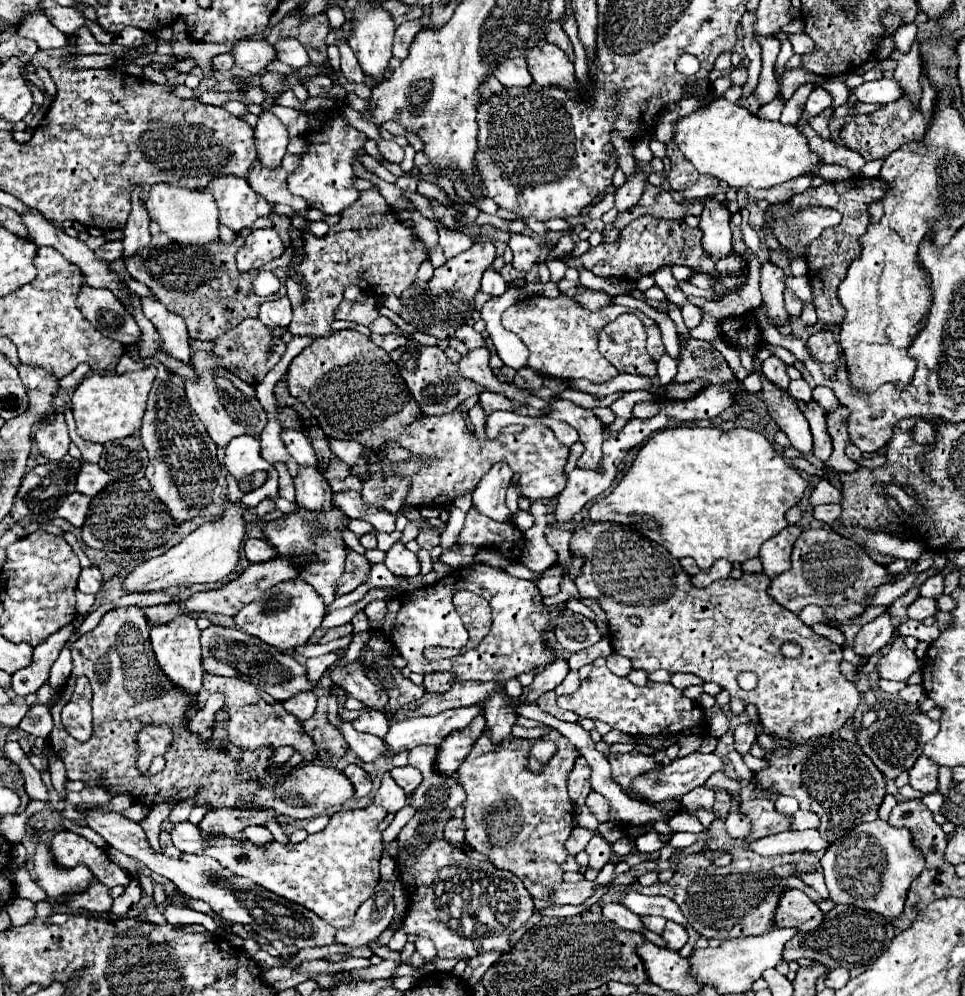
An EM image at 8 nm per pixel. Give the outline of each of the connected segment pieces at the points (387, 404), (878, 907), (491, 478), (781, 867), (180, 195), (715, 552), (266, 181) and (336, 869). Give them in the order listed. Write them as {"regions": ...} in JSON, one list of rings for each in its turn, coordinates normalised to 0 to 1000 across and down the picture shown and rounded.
{"regions":[[[[350,331],[344,333],[340,341],[325,341],[303,361],[296,384],[301,388],[301,396],[317,406],[336,436],[348,442],[369,442],[377,448],[394,450],[398,442],[410,442],[410,438],[415,438],[415,434],[419,434],[419,430],[423,430],[427,422],[439,418],[435,414],[435,408],[431,408],[431,402],[427,402],[427,396],[423,394],[423,388],[419,386],[419,380],[415,378],[415,371],[410,369],[402,353],[390,349],[390,345],[385,345],[381,337],[369,331]]],[[[916,823],[891,827],[866,847],[862,847],[850,863],[856,880],[860,902],[866,908],[887,908],[924,924],[935,918],[939,896],[958,871],[958,859],[945,847],[939,831],[924,831]]],[[[512,466],[508,474],[499,480],[495,490],[491,492],[491,508],[495,514],[508,518],[516,524],[526,524],[531,520],[528,512],[524,510],[524,490],[528,488],[531,472],[526,466]]],[[[775,803],[767,807],[767,815],[777,821],[779,833],[771,843],[763,843],[752,835],[752,819],[746,819],[740,823],[738,831],[732,835],[734,837],[734,851],[750,851],[759,857],[759,867],[752,871],[723,871],[723,873],[703,873],[698,876],[696,884],[678,890],[663,890],[661,886],[655,888],[663,898],[686,898],[696,902],[707,918],[711,920],[713,928],[730,942],[769,942],[769,940],[788,940],[798,934],[804,908],[808,898],[815,894],[812,884],[817,880],[825,880],[825,873],[831,876],[846,876],[848,859],[841,855],[829,855],[829,857],[808,857],[808,859],[785,859],[777,855],[773,849],[779,843],[785,843],[796,837],[812,835],[819,831],[819,819],[806,817],[802,811],[800,803]]],[[[160,185],[153,193],[151,207],[155,211],[155,219],[166,225],[168,233],[180,239],[187,247],[209,247],[216,243],[226,243],[226,213],[220,195],[176,187],[176,185]]],[[[703,428],[703,430],[692,430],[692,432],[684,432],[680,434],[659,456],[659,462],[657,466],[651,470],[651,474],[647,476],[647,480],[638,486],[638,490],[630,496],[630,498],[624,498],[616,504],[616,508],[611,510],[611,522],[613,524],[642,524],[642,526],[649,526],[649,528],[655,528],[659,534],[667,536],[669,540],[686,546],[696,558],[701,560],[709,560],[709,558],[715,558],[721,562],[721,566],[732,572],[740,566],[740,562],[744,560],[752,560],[754,564],[771,564],[775,560],[785,560],[785,552],[788,548],[804,538],[810,530],[817,528],[815,524],[815,514],[817,510],[825,508],[831,498],[833,498],[833,492],[837,490],[837,484],[827,476],[825,470],[819,468],[819,464],[783,432],[775,432],[775,430],[763,430],[759,434],[746,434],[744,430],[723,430],[723,428]]],[[[296,155],[292,159],[290,169],[286,169],[286,171],[278,171],[278,169],[263,163],[255,181],[280,205],[282,203],[284,205],[301,205],[309,211],[311,217],[315,217],[319,211],[319,205],[315,205],[315,199],[303,197],[296,189],[296,177],[307,169],[307,165],[311,165],[311,157],[305,157],[305,155]]],[[[383,807],[377,813],[356,813],[348,815],[338,833],[319,839],[311,847],[288,847],[280,845],[274,849],[261,847],[259,843],[247,845],[238,841],[220,841],[216,849],[207,837],[207,831],[197,825],[180,827],[176,839],[187,855],[195,857],[216,857],[228,863],[228,867],[247,880],[259,882],[261,886],[274,890],[276,894],[317,910],[336,926],[346,932],[365,930],[367,918],[375,906],[385,900],[394,884],[392,867],[396,861],[396,835],[392,827],[400,821],[398,811]]]]}

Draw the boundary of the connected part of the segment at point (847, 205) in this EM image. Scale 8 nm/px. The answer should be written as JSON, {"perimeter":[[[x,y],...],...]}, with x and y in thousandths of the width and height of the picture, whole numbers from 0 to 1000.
{"perimeter":[[[885,177],[881,181],[875,183],[854,183],[848,189],[837,189],[835,193],[823,197],[819,203],[823,209],[833,209],[833,207],[856,207],[856,209],[864,209],[873,215],[873,223],[864,229],[856,229],[848,241],[844,241],[837,249],[837,279],[839,279],[839,287],[844,293],[844,307],[848,313],[848,321],[854,323],[856,327],[862,325],[870,325],[875,319],[875,309],[866,297],[868,285],[877,279],[877,271],[881,267],[883,261],[887,261],[891,257],[891,237],[897,233],[899,225],[902,225],[902,215],[899,215],[899,207],[906,201],[912,201],[912,197],[916,197],[918,193],[918,183],[912,179],[893,179],[893,177]]]}

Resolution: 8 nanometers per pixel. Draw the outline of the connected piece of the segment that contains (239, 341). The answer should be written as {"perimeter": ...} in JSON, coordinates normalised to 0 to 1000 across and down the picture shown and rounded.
{"perimeter":[[[257,319],[251,325],[247,325],[245,329],[238,329],[232,337],[228,337],[224,341],[224,347],[222,347],[226,363],[234,371],[245,376],[249,382],[253,382],[261,388],[274,382],[274,378],[288,365],[294,351],[296,351],[296,345],[290,339],[284,339],[282,331],[276,329],[267,319],[263,319],[263,321]]]}

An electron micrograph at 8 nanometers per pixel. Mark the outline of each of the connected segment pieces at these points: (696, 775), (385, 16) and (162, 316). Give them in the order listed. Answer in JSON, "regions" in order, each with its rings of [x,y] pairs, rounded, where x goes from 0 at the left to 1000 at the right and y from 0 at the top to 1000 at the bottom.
{"regions":[[[[719,755],[711,761],[698,763],[694,769],[661,779],[655,793],[676,805],[707,801],[711,795],[727,789],[740,775],[746,773],[750,773],[750,763],[746,759]]],[[[373,2],[367,8],[361,44],[367,50],[377,74],[396,80],[396,72],[404,68],[402,60],[406,58],[408,32],[410,24],[404,12],[396,6]]],[[[162,297],[145,299],[145,305],[147,305],[149,317],[162,327],[162,331],[170,339],[170,353],[195,365],[197,363],[197,337],[195,337],[191,319],[170,309],[170,305],[162,301]]]]}

